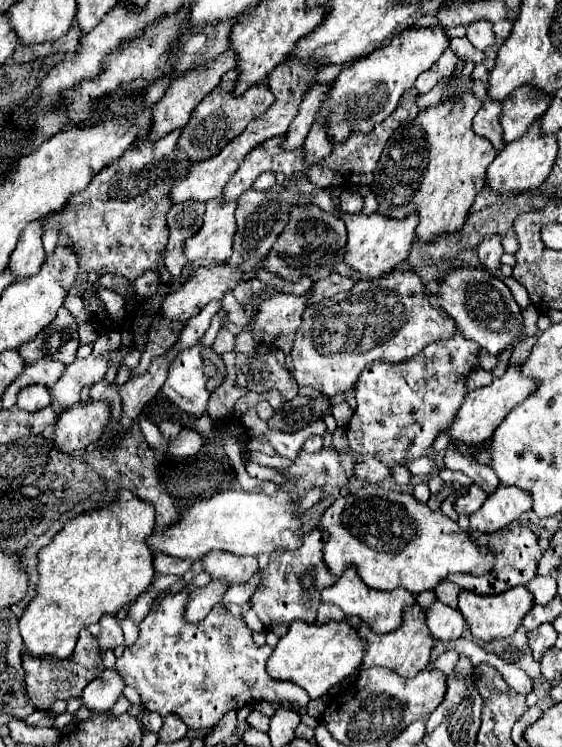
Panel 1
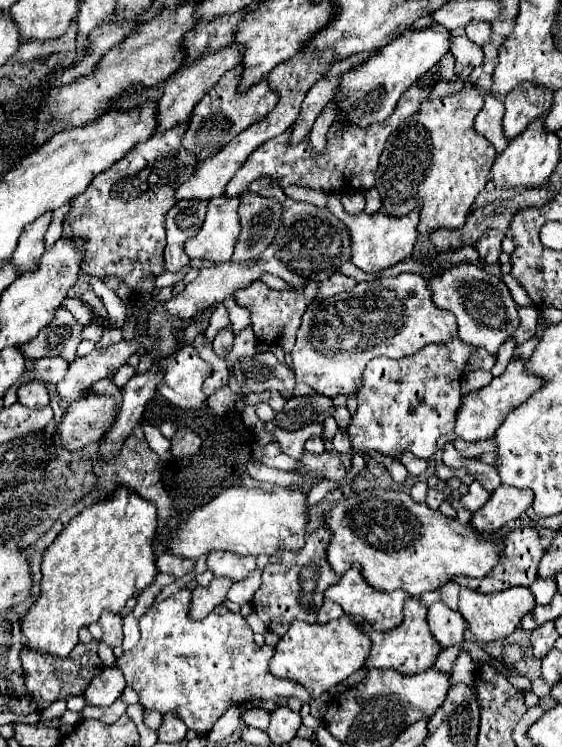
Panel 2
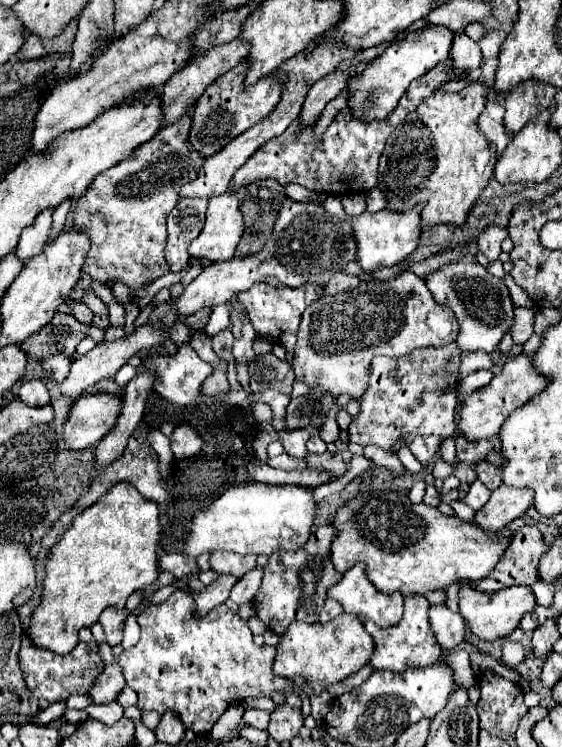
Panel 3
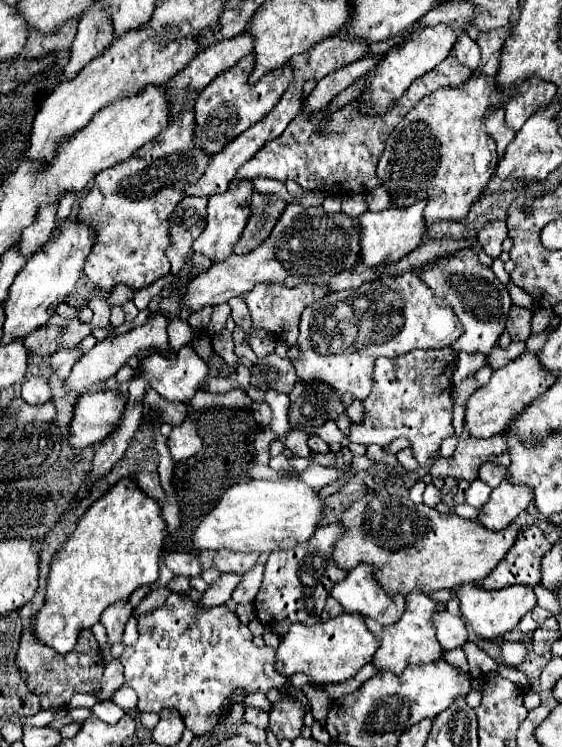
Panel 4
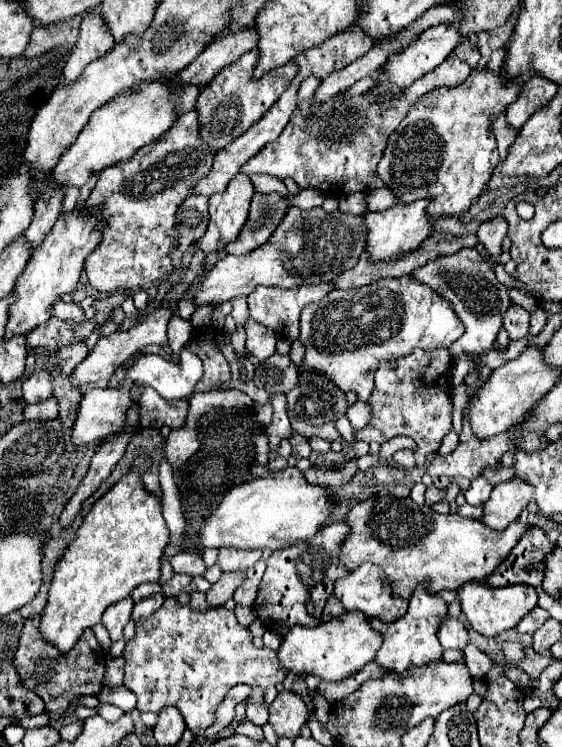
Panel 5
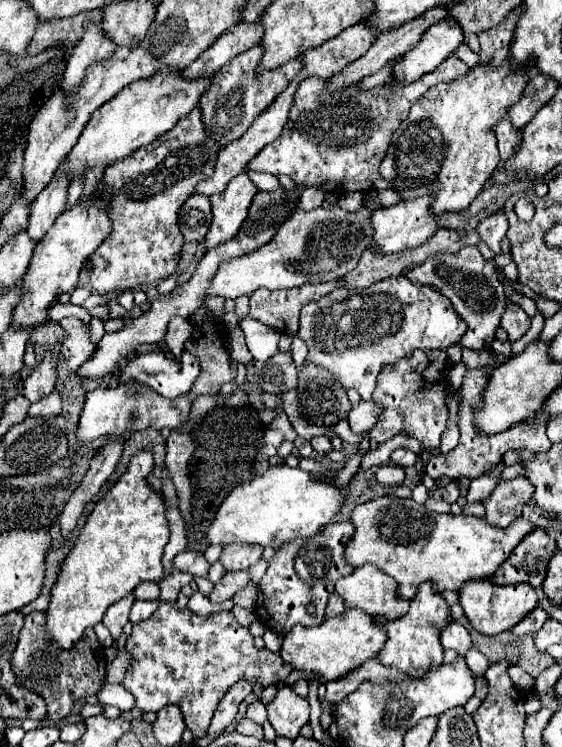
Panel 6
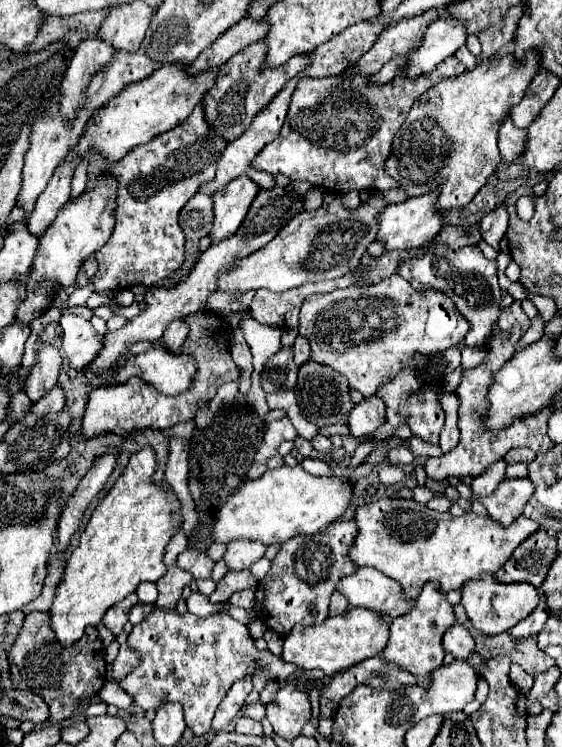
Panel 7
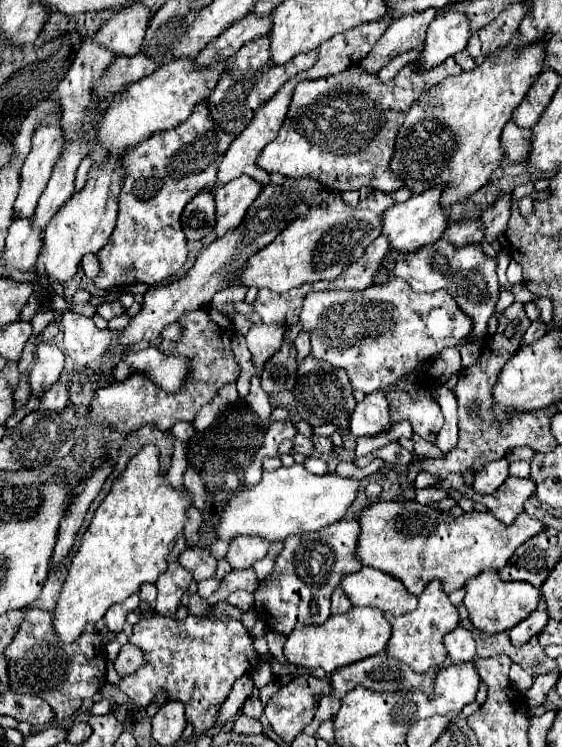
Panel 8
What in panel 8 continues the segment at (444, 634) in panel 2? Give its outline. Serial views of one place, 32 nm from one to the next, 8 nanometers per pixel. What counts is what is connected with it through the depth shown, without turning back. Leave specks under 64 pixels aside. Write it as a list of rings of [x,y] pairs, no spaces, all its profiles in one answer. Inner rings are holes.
[[[458,626],[450,634],[446,634],[444,644],[446,644],[446,650],[448,650],[450,658],[452,658],[452,664],[470,662],[474,658],[474,654],[476,654],[476,642],[472,638],[472,632],[462,628],[462,626]]]

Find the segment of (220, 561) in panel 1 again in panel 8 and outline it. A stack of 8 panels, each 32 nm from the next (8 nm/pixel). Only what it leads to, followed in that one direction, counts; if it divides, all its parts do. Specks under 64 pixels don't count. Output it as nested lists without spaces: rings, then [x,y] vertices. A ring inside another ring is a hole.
[[[238,536],[232,540],[226,558],[234,570],[250,568],[256,560],[268,554],[268,548],[268,540],[260,540],[260,536]]]

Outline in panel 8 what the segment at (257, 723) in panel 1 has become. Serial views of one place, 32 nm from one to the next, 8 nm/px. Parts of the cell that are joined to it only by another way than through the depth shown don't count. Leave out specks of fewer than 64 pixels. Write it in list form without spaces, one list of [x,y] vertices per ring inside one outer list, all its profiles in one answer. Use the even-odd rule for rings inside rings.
[[[248,698],[246,702],[244,702],[244,706],[242,706],[242,712],[246,714],[246,716],[250,716],[250,718],[260,718],[262,714],[264,714],[264,706],[262,706],[262,702],[256,698],[256,700],[252,700],[252,698]]]

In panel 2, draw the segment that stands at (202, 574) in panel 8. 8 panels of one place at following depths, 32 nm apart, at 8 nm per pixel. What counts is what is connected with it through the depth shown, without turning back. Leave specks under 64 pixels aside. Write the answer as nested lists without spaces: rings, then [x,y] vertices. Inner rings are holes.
[[[160,554],[156,560],[156,566],[160,572],[174,574],[176,578],[182,578],[184,574],[194,570],[194,564],[196,564],[196,560],[188,560],[188,558],[176,556],[176,554]]]

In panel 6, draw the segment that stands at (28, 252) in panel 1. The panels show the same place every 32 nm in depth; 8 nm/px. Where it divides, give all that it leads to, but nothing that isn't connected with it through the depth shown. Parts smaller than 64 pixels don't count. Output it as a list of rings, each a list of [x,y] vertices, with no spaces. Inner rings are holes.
[[[54,176],[50,184],[38,194],[36,202],[32,204],[32,214],[26,230],[32,240],[40,240],[54,224],[56,216],[66,208],[68,186],[68,180],[60,180],[60,176]]]

